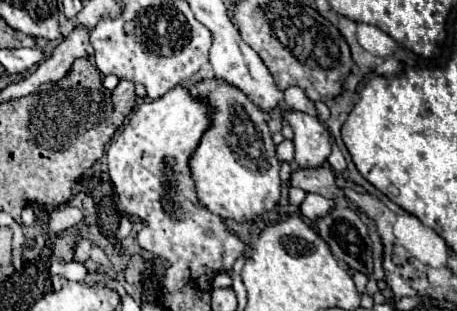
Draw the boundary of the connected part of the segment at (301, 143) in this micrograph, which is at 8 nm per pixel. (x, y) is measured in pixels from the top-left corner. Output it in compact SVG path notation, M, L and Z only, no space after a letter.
M286 112L284 120L294 128L296 164L300 168L318 168L330 156L330 138L324 124L304 112Z

